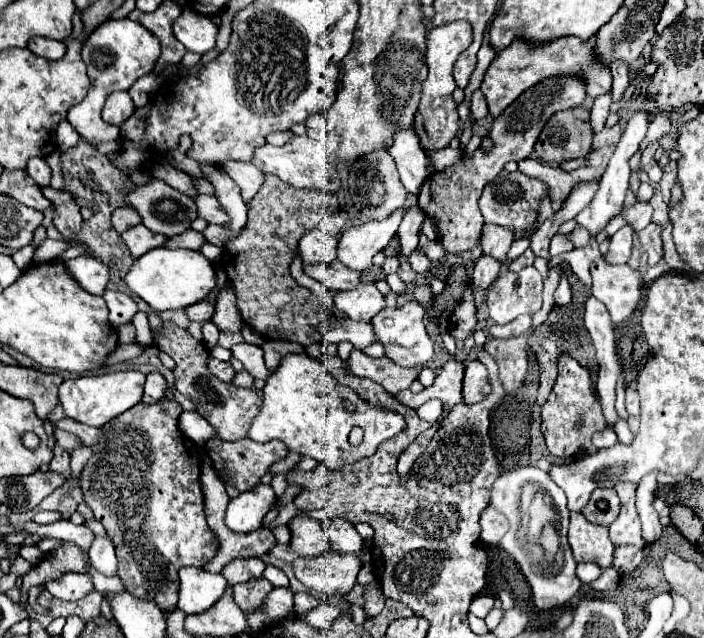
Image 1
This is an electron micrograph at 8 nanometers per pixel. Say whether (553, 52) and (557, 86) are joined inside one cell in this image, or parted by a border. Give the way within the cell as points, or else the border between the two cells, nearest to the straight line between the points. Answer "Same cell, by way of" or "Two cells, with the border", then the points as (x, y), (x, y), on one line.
Two cells, with the border (494, 119), (500, 117), (522, 93), (525, 93), (530, 87), (548, 77), (557, 77), (563, 74), (581, 75), (587, 83), (587, 95)

